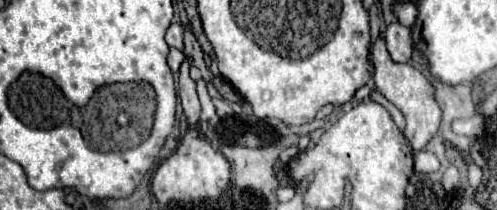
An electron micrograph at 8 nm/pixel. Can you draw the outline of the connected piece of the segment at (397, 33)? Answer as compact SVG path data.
M391 23L385 31L385 45L395 63L407 63L413 53L411 29L399 23Z

